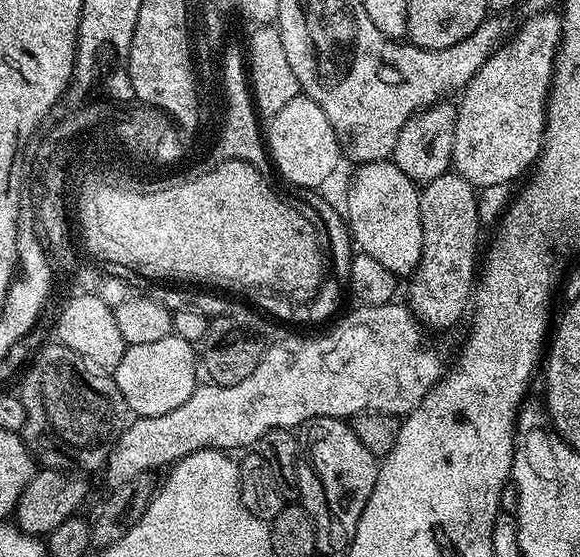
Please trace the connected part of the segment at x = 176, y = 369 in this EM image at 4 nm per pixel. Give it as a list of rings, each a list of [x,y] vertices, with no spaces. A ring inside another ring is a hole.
[[[172,335],[159,339],[159,343],[128,346],[115,370],[115,380],[125,400],[126,410],[137,417],[154,417],[167,415],[167,411],[175,411],[175,407],[187,403],[199,384],[199,357],[193,354],[193,349],[190,342]]]

